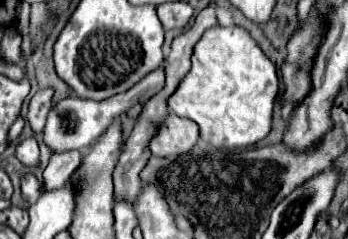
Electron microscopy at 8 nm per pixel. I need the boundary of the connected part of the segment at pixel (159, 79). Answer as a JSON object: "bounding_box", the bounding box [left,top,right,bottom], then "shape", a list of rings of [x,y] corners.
{"bounding_box":[44,65,164,151],"shape":[[[164,65],[158,67],[156,71],[148,73],[140,83],[136,83],[132,89],[120,93],[120,95],[112,95],[104,101],[88,101],[88,99],[80,99],[80,97],[68,97],[62,99],[56,107],[52,107],[52,111],[48,113],[48,123],[44,127],[44,141],[52,151],[68,151],[68,149],[80,149],[84,151],[86,147],[90,147],[92,143],[96,143],[102,133],[108,129],[108,125],[116,119],[120,119],[120,115],[124,115],[130,107],[138,105],[138,103],[146,103],[152,95],[156,95],[158,91],[162,91],[164,87]]]}

